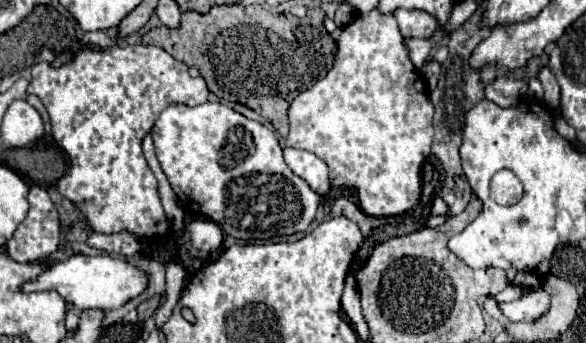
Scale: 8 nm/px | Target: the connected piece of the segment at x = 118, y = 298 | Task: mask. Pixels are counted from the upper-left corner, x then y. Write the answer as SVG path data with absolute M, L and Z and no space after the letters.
M74 254L68 260L50 264L34 280L28 280L20 286L20 290L26 294L56 290L68 304L76 306L78 310L88 310L88 308L114 310L120 308L130 298L136 298L144 288L146 288L146 274L136 270L128 262L110 256L84 256L84 254Z

